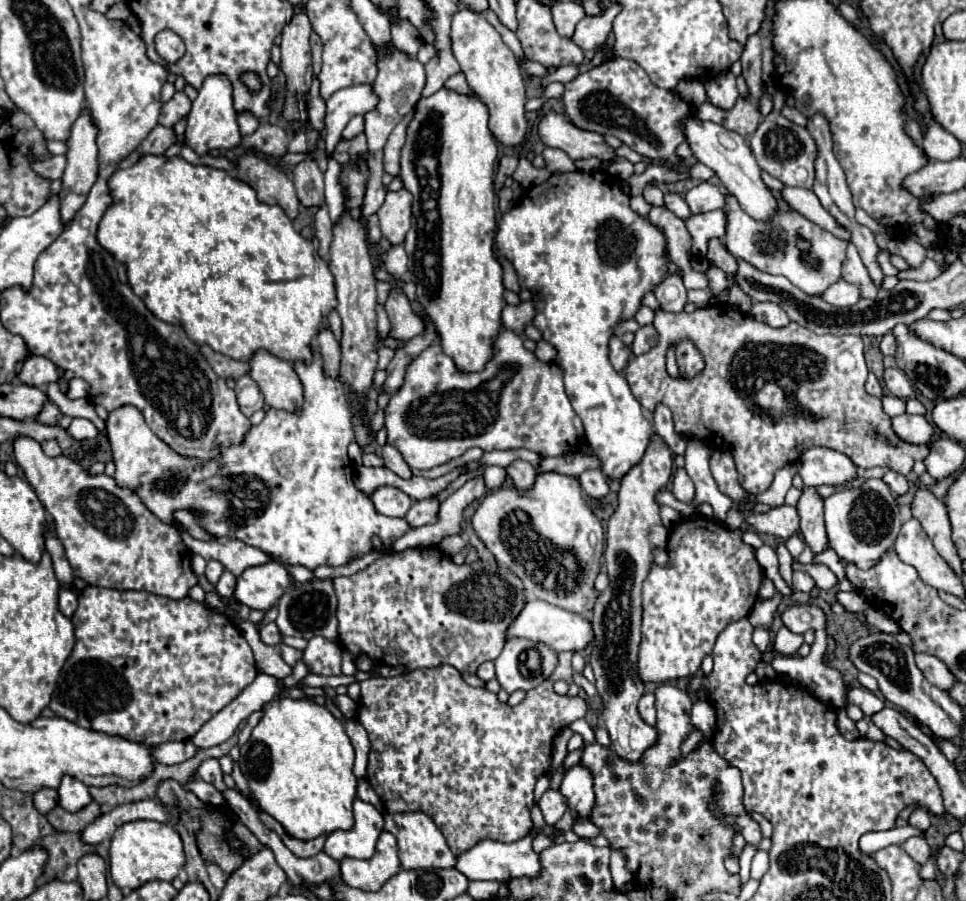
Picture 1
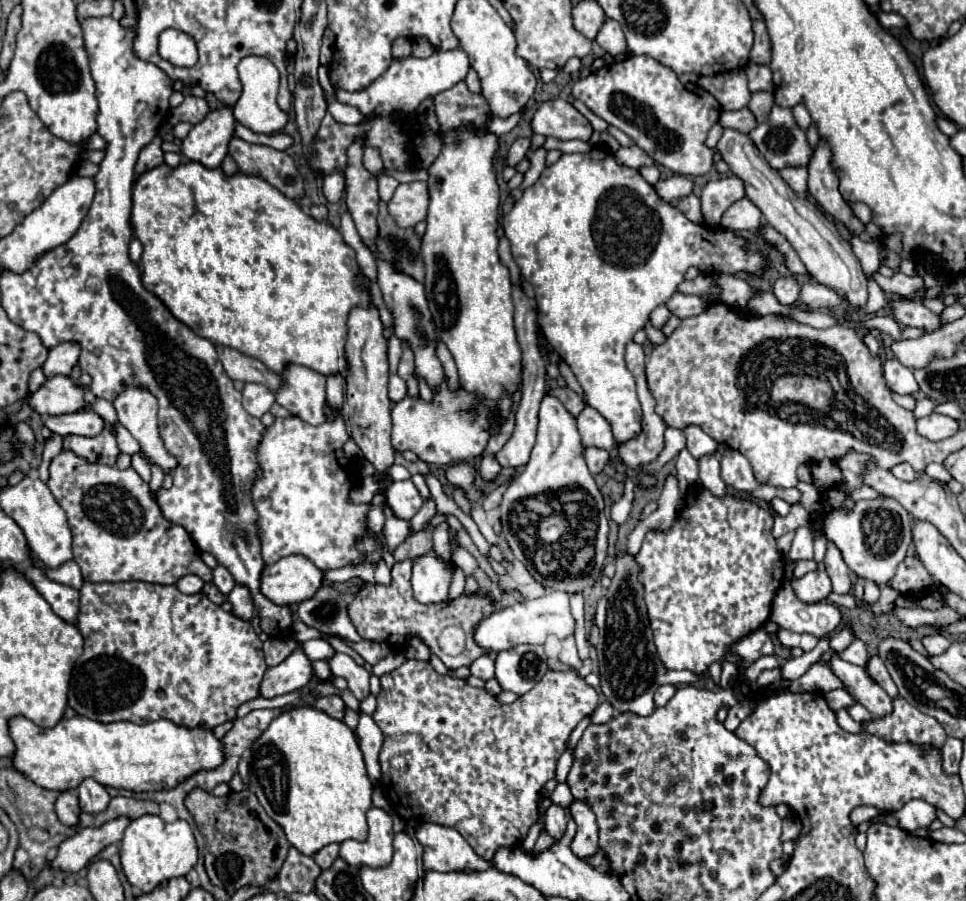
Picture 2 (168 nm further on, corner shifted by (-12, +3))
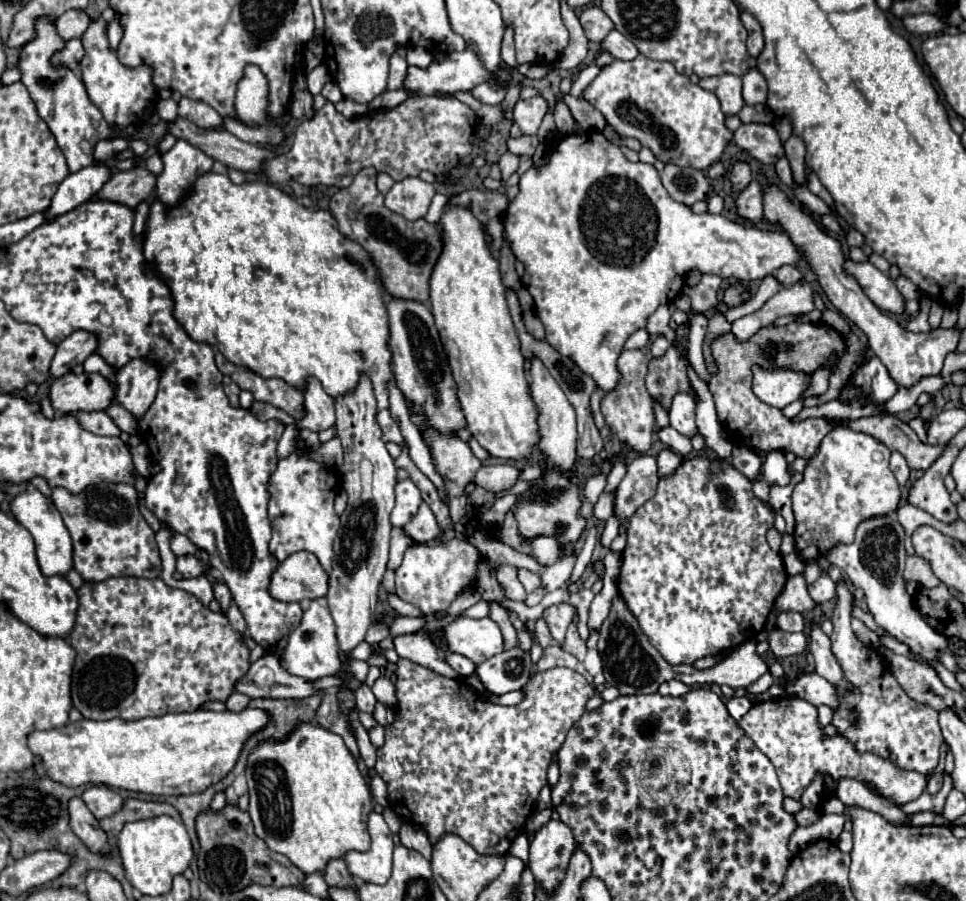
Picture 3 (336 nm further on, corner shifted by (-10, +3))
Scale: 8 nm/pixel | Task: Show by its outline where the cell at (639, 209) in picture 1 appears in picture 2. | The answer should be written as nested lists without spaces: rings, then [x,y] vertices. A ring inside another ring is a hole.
[[[670,175],[668,179],[664,181],[658,181],[656,183],[656,191],[658,195],[668,201],[668,203],[676,203],[678,199],[690,195],[694,189],[694,181],[690,177],[684,177],[684,175]]]

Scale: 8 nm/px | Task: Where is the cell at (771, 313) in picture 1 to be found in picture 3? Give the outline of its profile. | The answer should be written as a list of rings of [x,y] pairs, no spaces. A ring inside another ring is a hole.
[[[784,265],[784,267],[780,267],[780,269],[774,273],[774,277],[776,277],[784,287],[790,287],[790,285],[794,285],[794,283],[798,283],[798,281],[802,279],[800,271],[798,271],[794,265]]]

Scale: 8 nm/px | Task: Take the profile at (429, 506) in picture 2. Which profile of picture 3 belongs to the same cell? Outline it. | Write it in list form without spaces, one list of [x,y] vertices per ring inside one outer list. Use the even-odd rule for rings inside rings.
[[[392,527],[392,539],[390,539],[390,561],[388,567],[390,569],[398,569],[398,565],[402,563],[404,551],[412,545],[412,537],[404,531],[404,527]]]

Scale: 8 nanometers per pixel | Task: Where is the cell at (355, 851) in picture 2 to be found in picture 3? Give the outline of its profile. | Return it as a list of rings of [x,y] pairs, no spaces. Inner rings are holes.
[[[372,811],[368,817],[368,833],[372,837],[370,849],[366,853],[350,851],[344,859],[354,879],[382,885],[392,873],[392,831],[388,829],[384,817]]]

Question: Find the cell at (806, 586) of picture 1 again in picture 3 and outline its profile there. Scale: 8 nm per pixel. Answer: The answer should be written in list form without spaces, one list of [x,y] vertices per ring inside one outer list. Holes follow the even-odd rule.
[[[822,575],[816,583],[808,585],[808,593],[814,599],[814,603],[824,603],[824,601],[834,599],[836,587],[834,587],[834,581],[828,575]]]

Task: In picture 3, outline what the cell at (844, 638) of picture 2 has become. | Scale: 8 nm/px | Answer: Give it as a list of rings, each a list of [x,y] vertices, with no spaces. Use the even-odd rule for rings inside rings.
[[[836,581],[836,605],[834,605],[834,613],[832,613],[832,623],[834,623],[834,633],[830,637],[832,641],[832,653],[836,655],[846,679],[856,687],[854,691],[842,691],[840,693],[840,707],[834,711],[834,725],[838,727],[840,735],[844,735],[848,741],[854,743],[854,747],[858,751],[870,751],[882,757],[892,757],[896,761],[898,767],[902,769],[914,769],[918,773],[932,773],[938,765],[940,759],[940,743],[942,743],[942,731],[938,725],[938,713],[926,705],[920,705],[916,701],[912,701],[896,683],[896,679],[886,673],[882,657],[874,651],[868,649],[864,643],[860,643],[860,639],[854,635],[850,619],[852,619],[852,591],[846,585],[846,581]]]

